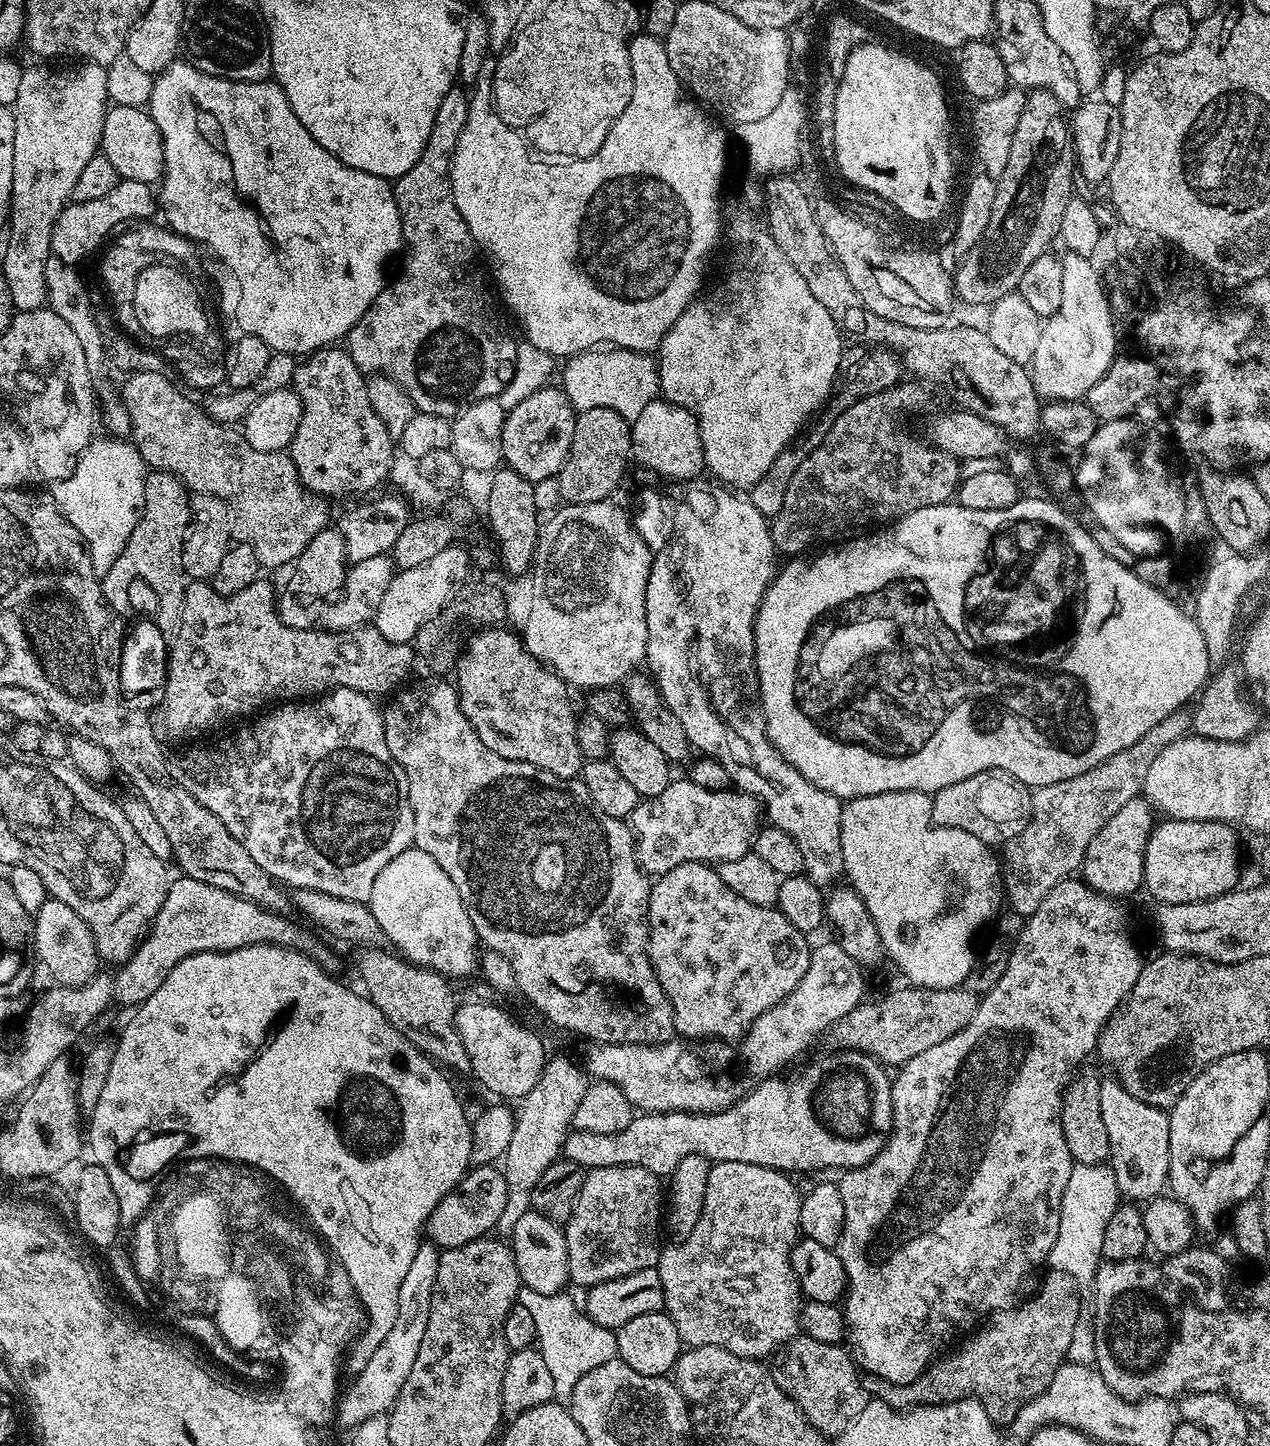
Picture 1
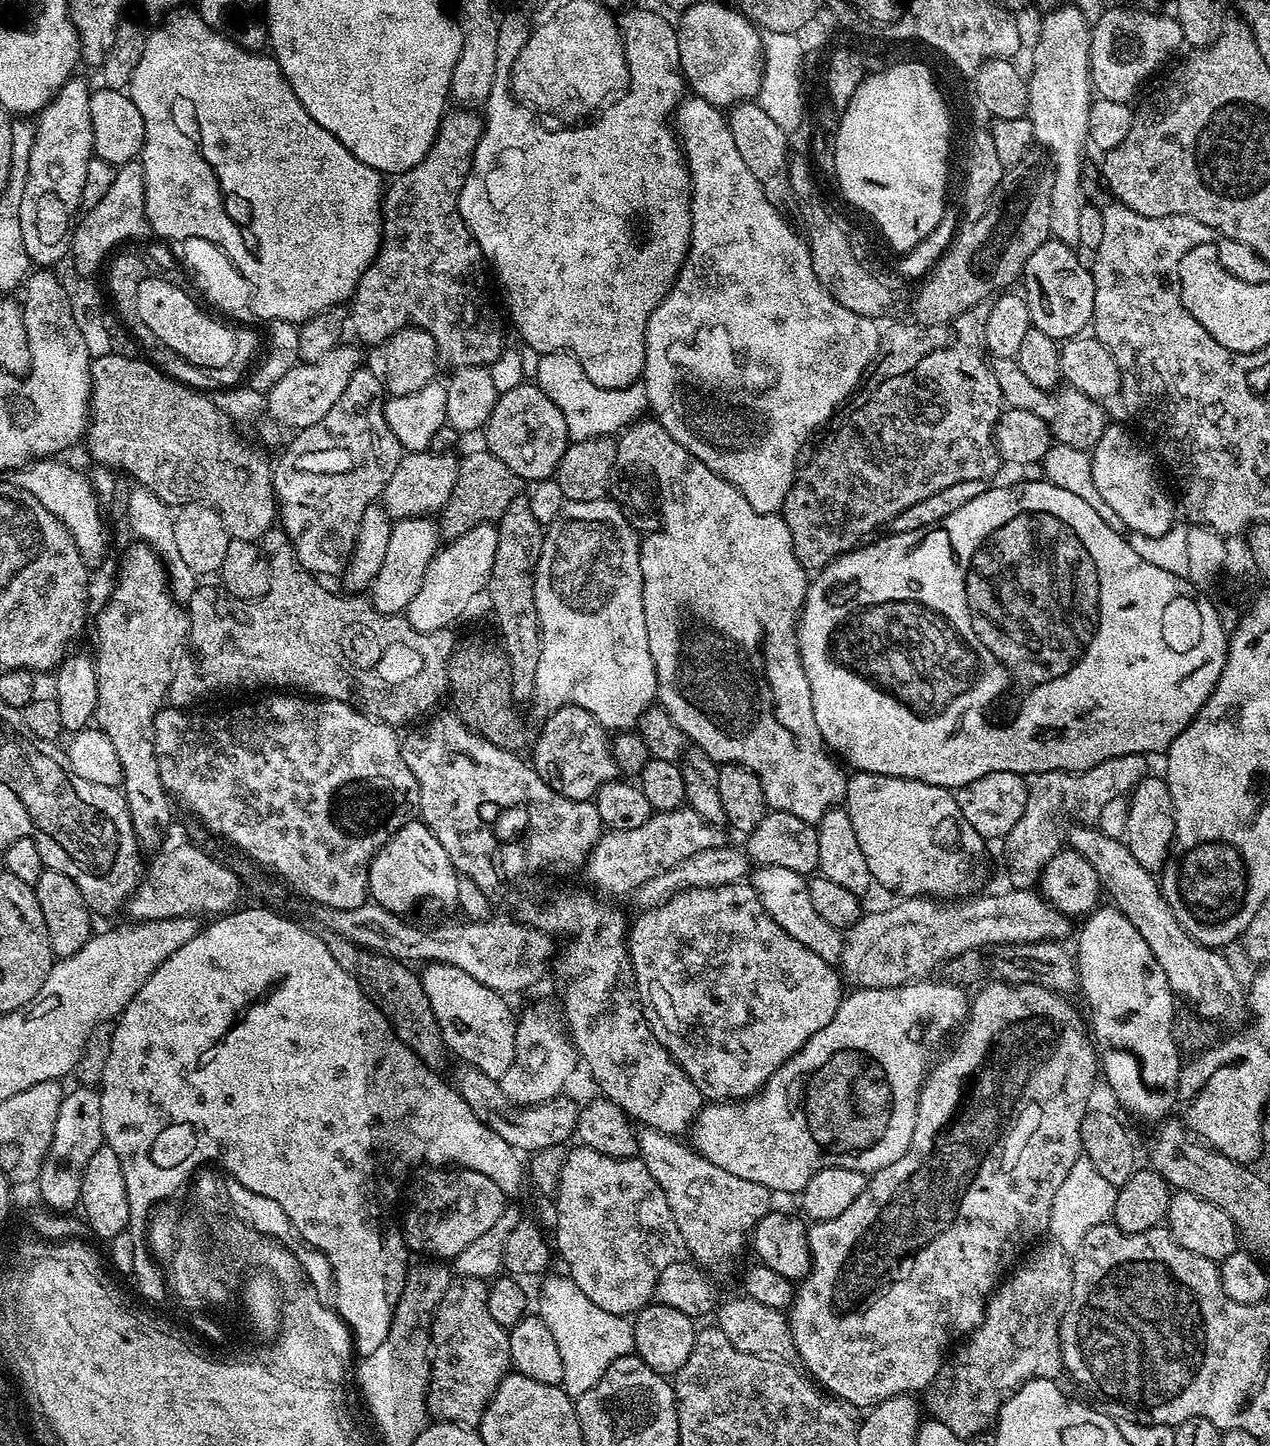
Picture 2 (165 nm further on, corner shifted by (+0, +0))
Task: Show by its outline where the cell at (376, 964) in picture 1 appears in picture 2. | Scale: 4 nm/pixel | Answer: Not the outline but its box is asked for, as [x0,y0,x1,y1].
[451,1063,578,1154]

